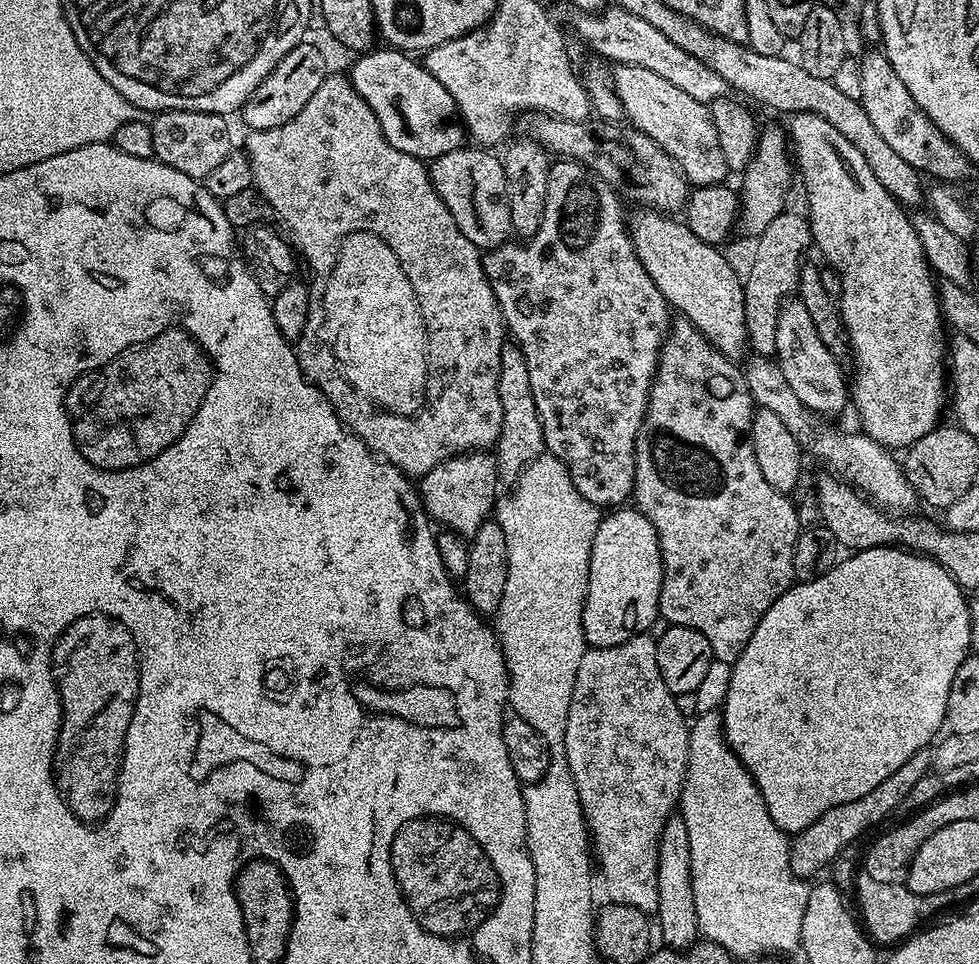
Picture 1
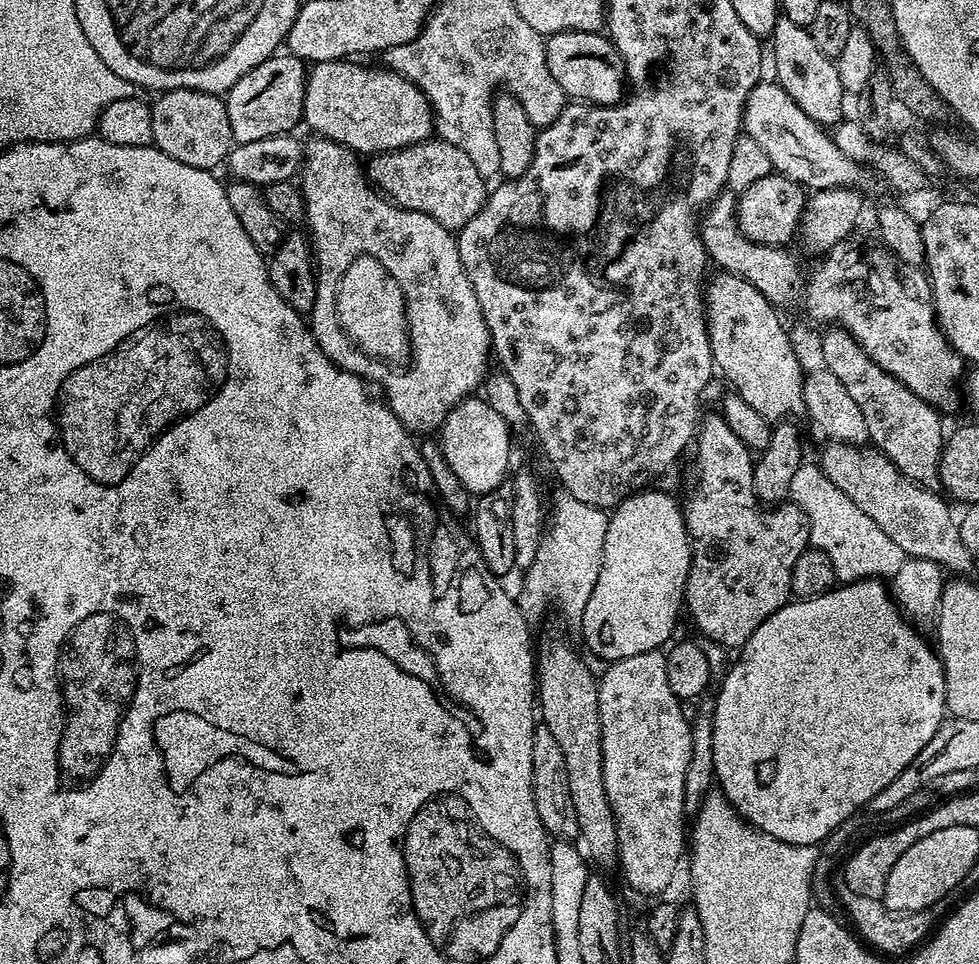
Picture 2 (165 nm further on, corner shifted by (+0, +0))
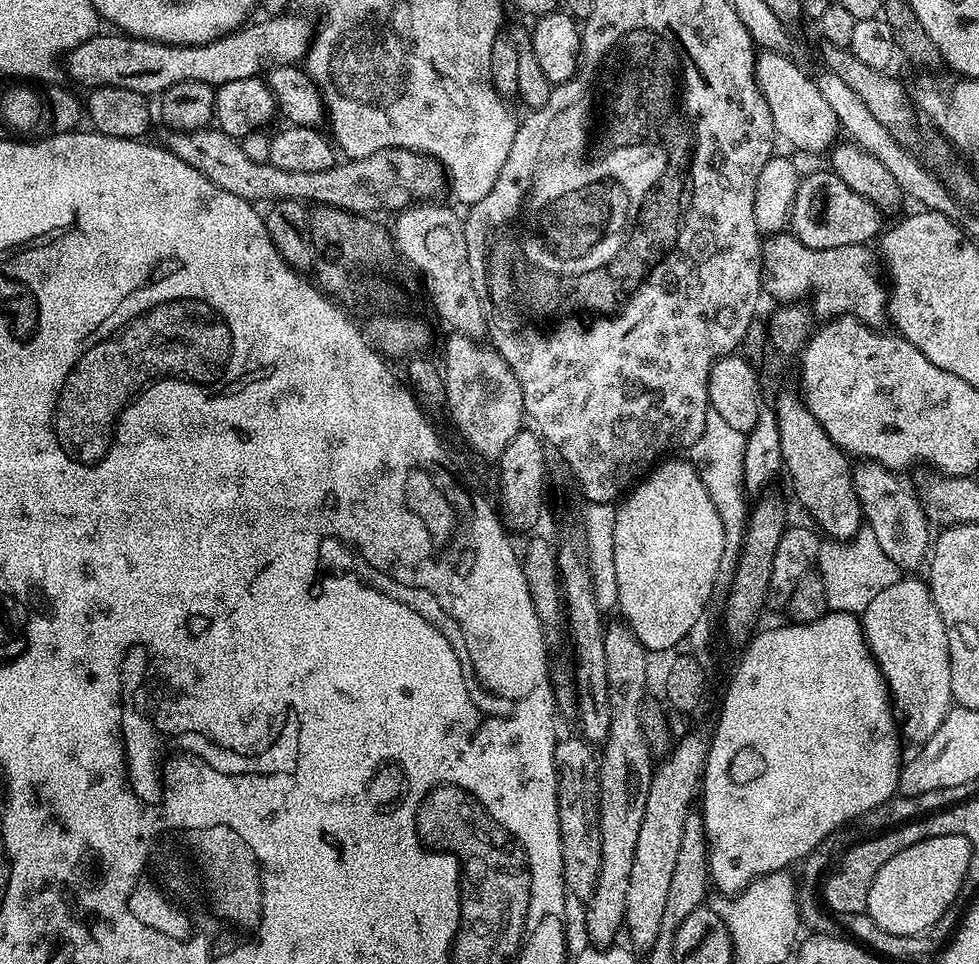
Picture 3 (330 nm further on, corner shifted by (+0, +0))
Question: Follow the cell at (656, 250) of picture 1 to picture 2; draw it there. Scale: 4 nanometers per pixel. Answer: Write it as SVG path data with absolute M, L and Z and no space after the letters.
M720 270L712 281L707 281L703 289L704 307L708 318L708 337L712 346L713 365L732 383L731 391L746 398L749 406L754 406L762 418L769 422L783 421L785 416L796 418L804 409L805 369L800 369L800 360L792 349L792 340L780 322L777 305L771 304L759 290L750 286L746 278Z

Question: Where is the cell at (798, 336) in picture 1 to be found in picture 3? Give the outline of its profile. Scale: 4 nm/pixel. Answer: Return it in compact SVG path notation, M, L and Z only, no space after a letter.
M860 462L852 469L852 481L856 496L860 500L863 519L866 527L874 532L876 541L884 550L884 554L898 568L906 571L914 569L927 557L932 533L930 534L930 521L923 503L908 488L900 485L901 477L883 468L875 462Z

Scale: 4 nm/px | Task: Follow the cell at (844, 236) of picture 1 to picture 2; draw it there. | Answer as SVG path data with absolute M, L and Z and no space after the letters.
M781 15L774 26L770 37L770 60L776 63L775 83L798 102L798 106L815 124L821 126L836 126L845 119L844 99L846 93L842 86L842 78L838 78L835 59L827 57L818 48L809 29L795 25L786 15Z

